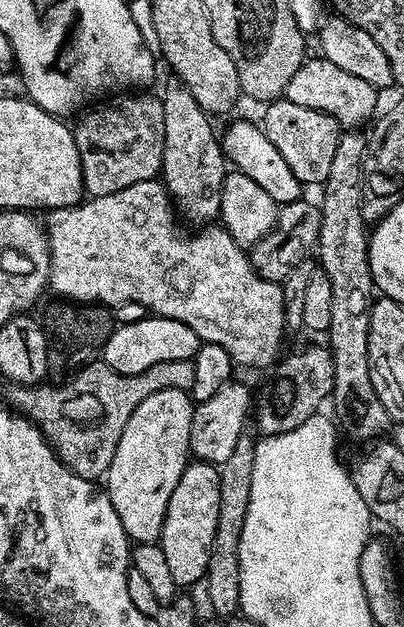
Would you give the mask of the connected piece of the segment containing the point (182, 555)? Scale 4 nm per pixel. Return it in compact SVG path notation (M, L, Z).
M190 460L171 499L167 503L167 515L163 519L160 546L172 577L179 587L193 585L206 580L208 560L211 559L211 547L218 526L220 499L220 471L216 464L208 461Z

